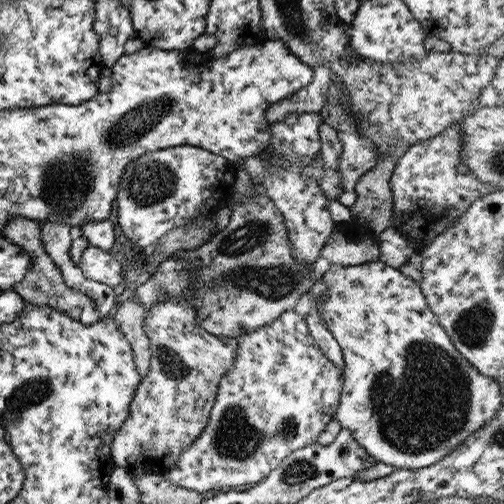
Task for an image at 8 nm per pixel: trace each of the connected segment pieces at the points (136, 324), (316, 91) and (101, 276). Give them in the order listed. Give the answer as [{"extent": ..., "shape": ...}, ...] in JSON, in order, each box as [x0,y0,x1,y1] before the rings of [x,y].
[{"extent":[116,297,151,378],"shape":[[[135,297],[128,298],[117,312],[116,324],[120,332],[128,340],[134,353],[134,360],[137,364],[141,378],[149,371],[151,359],[151,345],[144,334],[145,309]]]},{"extent":[265,64,332,123],"shape":[[[319,64],[314,67],[314,77],[304,88],[298,90],[287,99],[279,100],[267,108],[265,117],[269,123],[288,118],[291,114],[320,112],[326,103],[327,89],[331,81],[332,71]]]},{"extent":[78,245,125,288],"shape":[[[92,245],[84,250],[78,265],[85,278],[112,288],[125,279],[121,265],[114,259],[113,254]]]}]

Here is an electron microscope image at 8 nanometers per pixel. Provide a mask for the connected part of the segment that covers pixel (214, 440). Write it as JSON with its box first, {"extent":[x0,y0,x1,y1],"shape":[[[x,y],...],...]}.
{"extent":[166,310,343,495],"shape":[[[295,310],[284,312],[274,322],[248,335],[240,335],[236,340],[238,349],[234,366],[220,381],[204,432],[166,474],[171,483],[203,495],[260,483],[295,450],[317,443],[323,428],[335,419],[343,389],[339,368],[318,347],[304,316],[298,315]]]}

